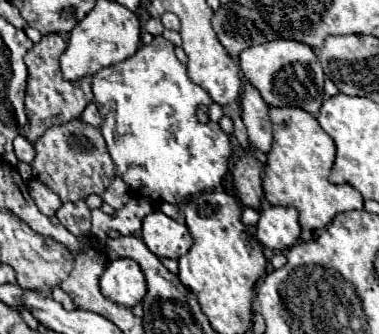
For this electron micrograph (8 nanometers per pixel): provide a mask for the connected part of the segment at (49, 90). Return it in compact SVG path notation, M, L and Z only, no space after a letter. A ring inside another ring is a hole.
M48 33L38 45L34 45L24 61L28 67L28 87L26 87L25 108L28 115L26 137L34 143L42 133L52 125L62 125L66 121L78 119L84 107L94 99L92 93L92 75L86 75L78 81L66 81L60 71L60 55L66 51L66 43L58 33Z

